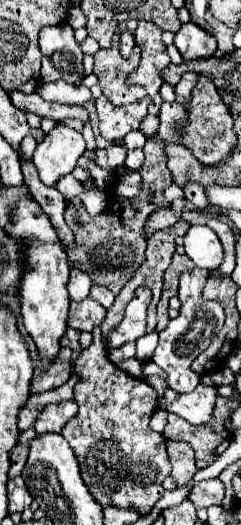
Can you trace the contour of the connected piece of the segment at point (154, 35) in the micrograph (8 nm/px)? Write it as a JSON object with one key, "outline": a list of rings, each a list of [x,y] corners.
{"outline":[[[140,19],[136,31],[136,43],[142,47],[142,59],[146,59],[146,71],[150,69],[150,97],[152,105],[148,109],[150,115],[158,115],[158,107],[162,105],[160,87],[164,85],[162,71],[168,67],[170,57],[166,53],[166,45],[160,39],[162,29],[152,21]]]}

